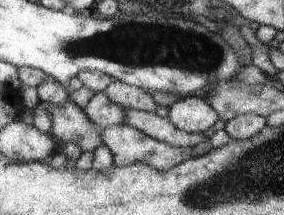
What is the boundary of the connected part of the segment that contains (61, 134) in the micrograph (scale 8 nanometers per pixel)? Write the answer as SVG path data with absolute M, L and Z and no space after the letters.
M68 100L62 106L40 101L50 112L52 126L49 133L58 138L60 144L74 143L80 145L84 152L94 152L100 144L105 144L102 130L87 115L85 109Z

